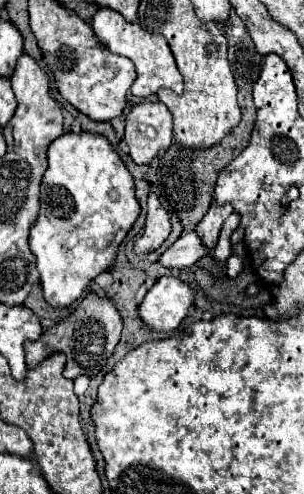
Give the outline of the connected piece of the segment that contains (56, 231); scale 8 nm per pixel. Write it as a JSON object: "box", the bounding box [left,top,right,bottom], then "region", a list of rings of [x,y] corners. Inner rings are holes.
{"box":[29,132,141,306],"region":[[[67,132],[47,148],[49,166],[41,180],[41,208],[31,226],[29,246],[37,258],[43,296],[51,306],[69,306],[87,284],[105,272],[117,246],[141,214],[135,198],[133,176],[111,142],[101,134]],[[61,188],[69,196],[61,196]]]}

